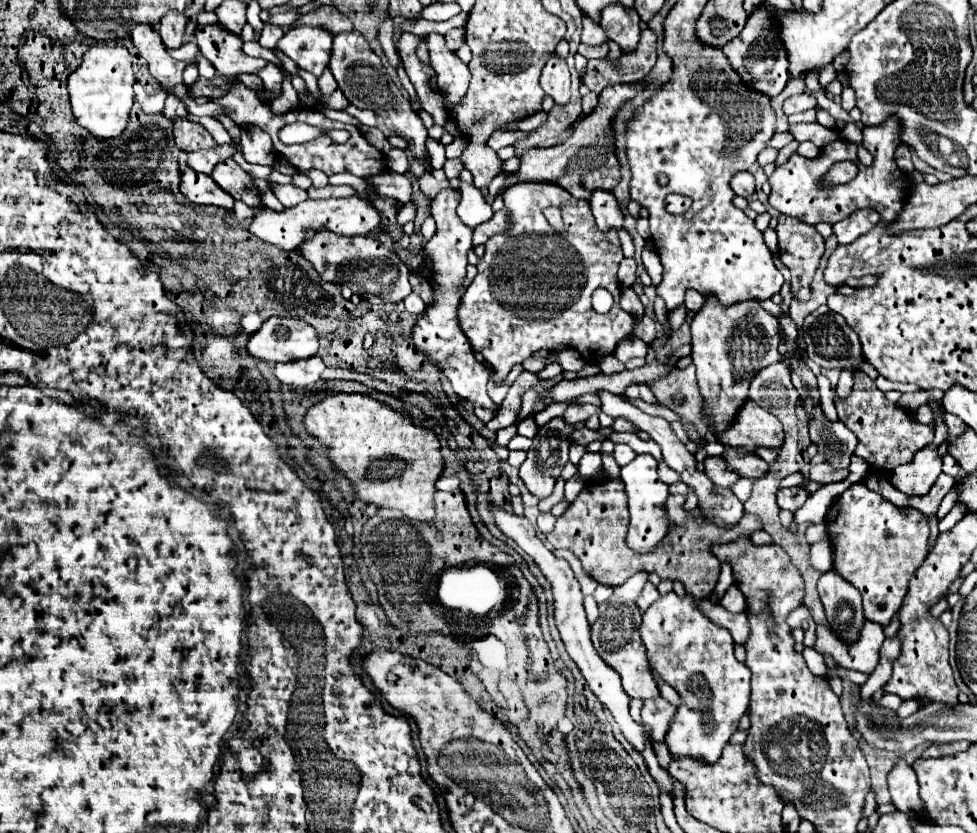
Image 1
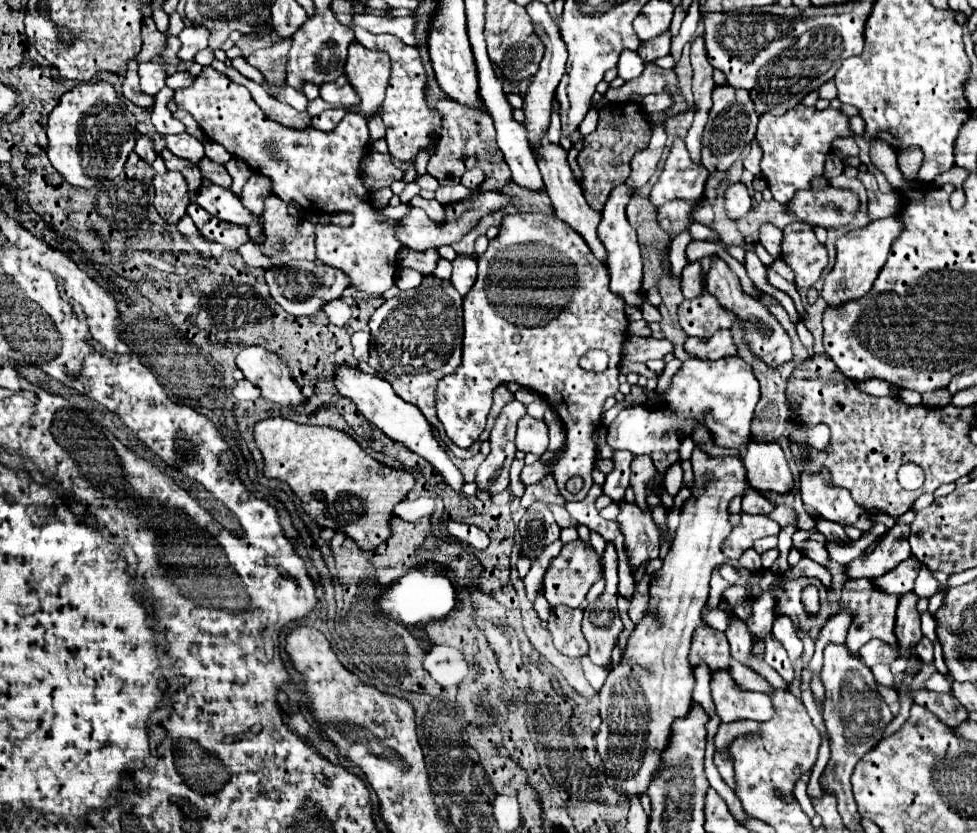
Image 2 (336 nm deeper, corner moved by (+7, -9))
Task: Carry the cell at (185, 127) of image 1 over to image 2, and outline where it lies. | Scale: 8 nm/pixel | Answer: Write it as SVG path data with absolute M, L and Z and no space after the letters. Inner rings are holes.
M207 156L203 160L197 162L197 168L201 172L203 178L207 178L209 182L217 184L217 186L223 186L223 188L231 188L231 176L229 172L225 170L225 166L217 164L217 162L211 162Z

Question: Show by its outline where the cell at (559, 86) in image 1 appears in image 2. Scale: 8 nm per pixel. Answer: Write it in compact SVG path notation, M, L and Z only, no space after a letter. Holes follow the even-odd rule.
M543 134L543 138L539 140L539 144L533 146L533 152L535 152L537 166L539 166L541 174L543 174L543 182L545 182L547 194L549 194L549 198L553 202L553 208L555 208L557 218L561 218L563 222L567 222L575 232L579 232L583 236L583 240L589 244L589 248L593 250L593 254L597 258L601 258L601 262L605 262L605 248L601 248L601 242L597 240L597 224L601 222L601 214L593 212L589 208L589 204L585 202L583 192L581 192L581 186L575 180L573 170L571 170L571 166L567 162L567 150L561 144L549 142L547 140L547 134Z

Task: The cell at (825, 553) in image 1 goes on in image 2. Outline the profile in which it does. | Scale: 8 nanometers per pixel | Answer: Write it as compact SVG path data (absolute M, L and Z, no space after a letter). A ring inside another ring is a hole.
M895 524L893 528L889 528L881 536L877 548L871 554L859 556L845 566L845 576L847 578L883 576L885 572L895 568L901 560L905 560L911 554L907 538L909 538L909 526L907 524Z

